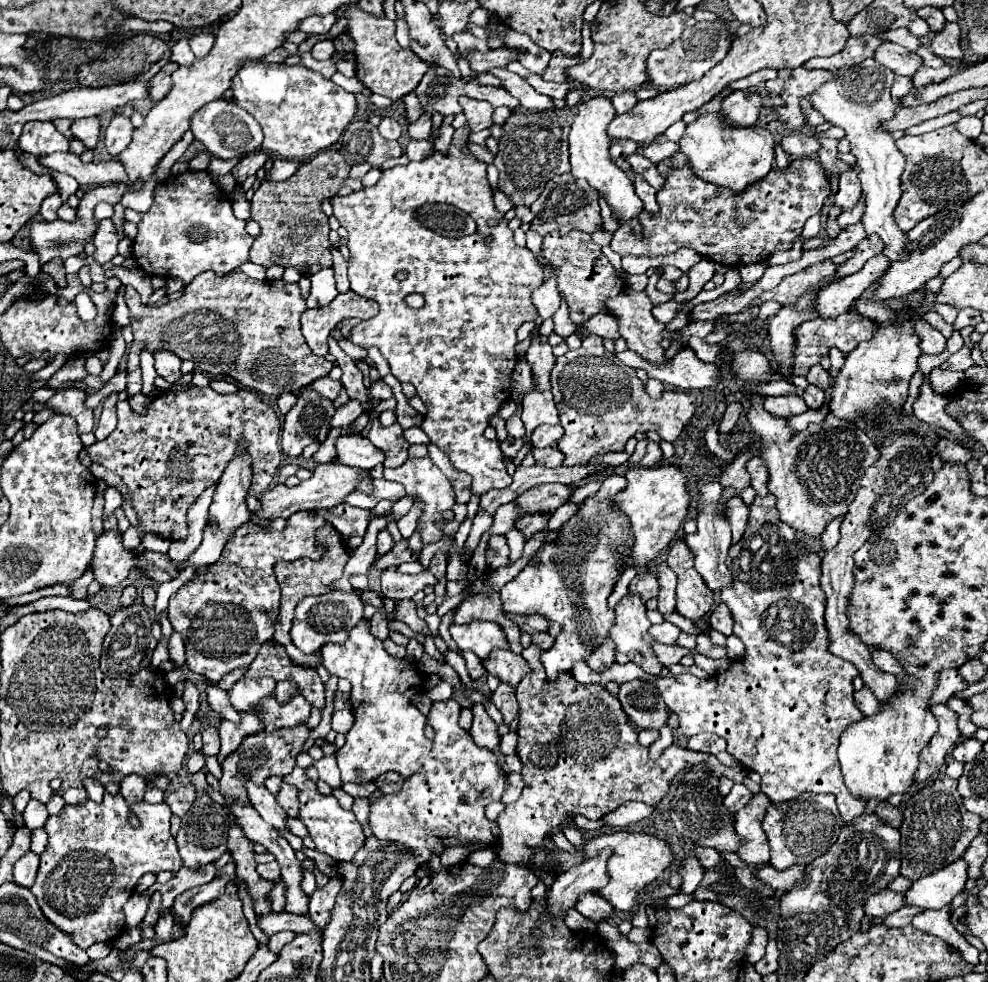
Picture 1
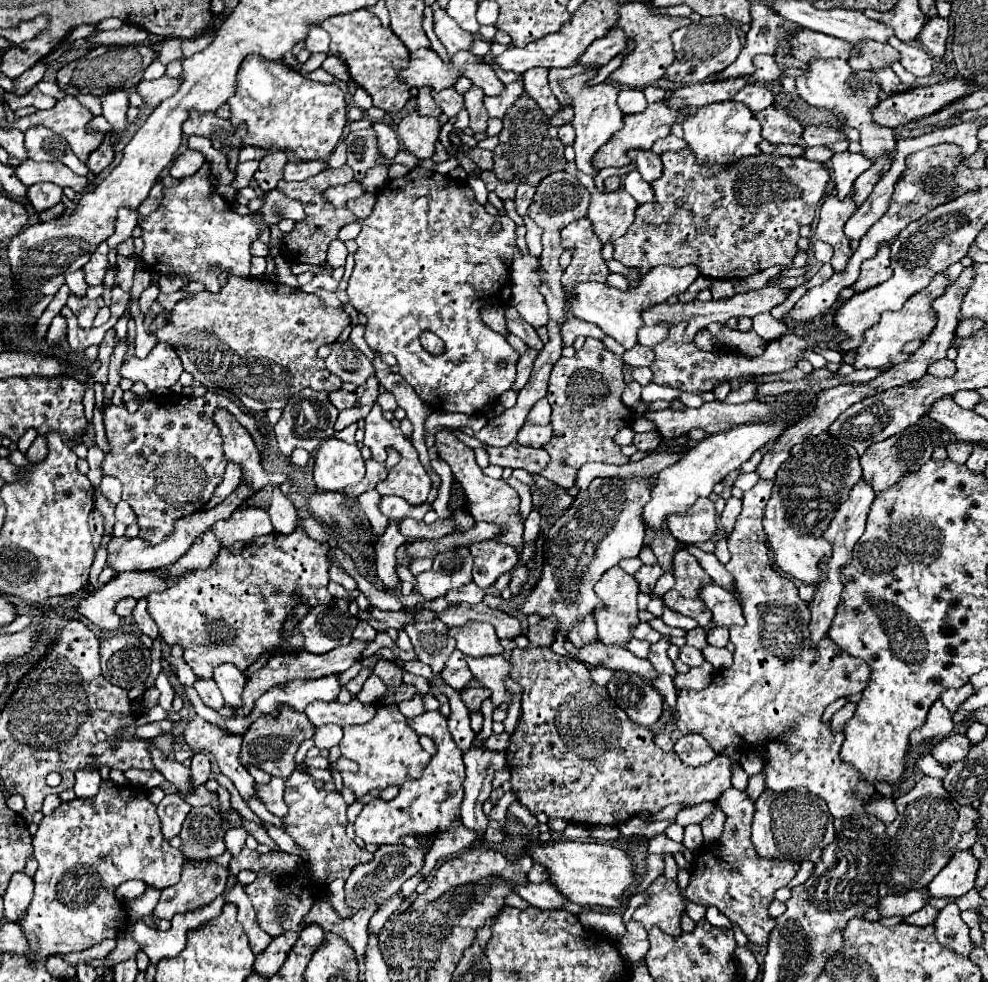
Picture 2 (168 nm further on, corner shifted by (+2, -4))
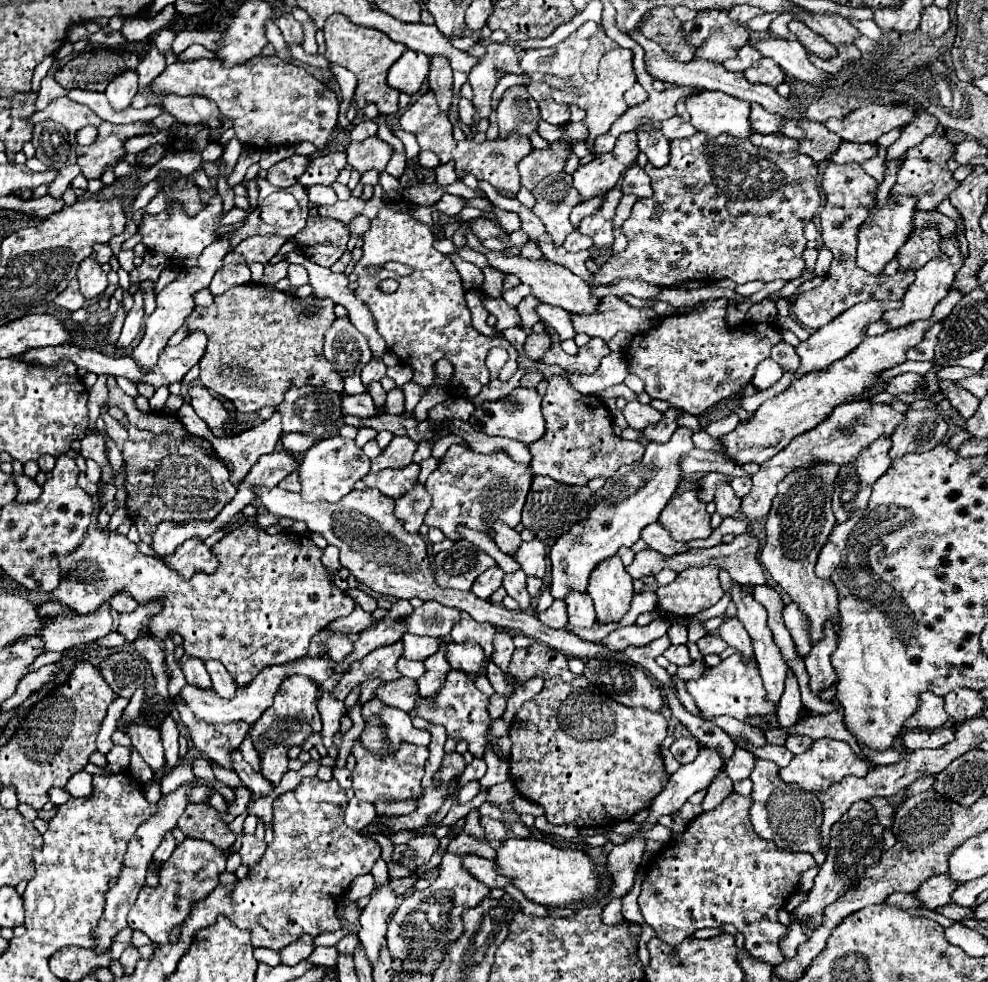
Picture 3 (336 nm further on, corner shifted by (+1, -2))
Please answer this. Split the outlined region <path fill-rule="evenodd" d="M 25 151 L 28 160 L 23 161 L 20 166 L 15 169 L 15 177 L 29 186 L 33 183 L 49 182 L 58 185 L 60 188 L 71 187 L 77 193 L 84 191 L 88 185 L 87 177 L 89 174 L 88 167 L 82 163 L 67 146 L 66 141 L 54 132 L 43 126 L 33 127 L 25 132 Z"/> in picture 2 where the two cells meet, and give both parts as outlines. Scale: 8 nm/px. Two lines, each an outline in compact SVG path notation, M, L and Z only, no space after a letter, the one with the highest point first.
M43 126L25 132L25 151L29 159L37 162L60 162L80 176L88 176L89 170L67 146L66 141Z
M33 159L23 161L15 169L15 177L18 177L23 185L49 182L60 188L71 187L76 194L84 191L89 183L86 176L77 175L63 163L37 162Z

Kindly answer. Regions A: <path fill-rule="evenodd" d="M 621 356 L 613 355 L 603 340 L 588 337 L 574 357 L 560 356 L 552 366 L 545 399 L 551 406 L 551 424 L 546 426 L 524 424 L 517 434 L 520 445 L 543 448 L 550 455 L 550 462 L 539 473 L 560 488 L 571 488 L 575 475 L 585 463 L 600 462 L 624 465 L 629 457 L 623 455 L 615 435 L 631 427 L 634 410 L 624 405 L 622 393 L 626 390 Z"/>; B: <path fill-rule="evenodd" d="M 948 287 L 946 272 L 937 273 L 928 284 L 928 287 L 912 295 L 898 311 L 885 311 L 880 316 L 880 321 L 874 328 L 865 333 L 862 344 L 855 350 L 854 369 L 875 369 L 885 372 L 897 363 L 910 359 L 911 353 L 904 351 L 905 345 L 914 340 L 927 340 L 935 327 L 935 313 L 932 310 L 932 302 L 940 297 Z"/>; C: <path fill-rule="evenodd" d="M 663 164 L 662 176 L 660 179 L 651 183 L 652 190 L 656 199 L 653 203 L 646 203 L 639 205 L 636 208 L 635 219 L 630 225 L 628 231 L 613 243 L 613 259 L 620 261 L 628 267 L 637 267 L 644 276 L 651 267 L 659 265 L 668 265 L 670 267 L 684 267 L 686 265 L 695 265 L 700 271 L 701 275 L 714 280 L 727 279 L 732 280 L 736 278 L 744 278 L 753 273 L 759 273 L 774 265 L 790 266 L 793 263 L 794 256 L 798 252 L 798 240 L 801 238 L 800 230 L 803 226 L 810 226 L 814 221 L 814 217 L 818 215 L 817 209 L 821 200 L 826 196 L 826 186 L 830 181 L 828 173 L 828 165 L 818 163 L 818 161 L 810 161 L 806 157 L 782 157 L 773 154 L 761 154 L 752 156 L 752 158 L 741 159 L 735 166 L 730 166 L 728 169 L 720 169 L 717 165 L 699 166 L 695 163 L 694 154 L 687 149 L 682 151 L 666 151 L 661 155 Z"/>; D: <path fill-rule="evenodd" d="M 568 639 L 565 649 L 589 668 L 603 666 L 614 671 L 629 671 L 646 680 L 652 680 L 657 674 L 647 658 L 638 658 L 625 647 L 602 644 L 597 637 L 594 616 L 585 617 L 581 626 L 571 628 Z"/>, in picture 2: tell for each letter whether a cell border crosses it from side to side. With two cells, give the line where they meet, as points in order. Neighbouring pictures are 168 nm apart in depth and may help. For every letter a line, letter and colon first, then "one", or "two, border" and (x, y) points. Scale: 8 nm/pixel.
A: two, border (551, 424), (552, 436), (544, 448)
B: one
C: one
D: two, border (597, 641), (585, 644), (579, 648), (569, 642)

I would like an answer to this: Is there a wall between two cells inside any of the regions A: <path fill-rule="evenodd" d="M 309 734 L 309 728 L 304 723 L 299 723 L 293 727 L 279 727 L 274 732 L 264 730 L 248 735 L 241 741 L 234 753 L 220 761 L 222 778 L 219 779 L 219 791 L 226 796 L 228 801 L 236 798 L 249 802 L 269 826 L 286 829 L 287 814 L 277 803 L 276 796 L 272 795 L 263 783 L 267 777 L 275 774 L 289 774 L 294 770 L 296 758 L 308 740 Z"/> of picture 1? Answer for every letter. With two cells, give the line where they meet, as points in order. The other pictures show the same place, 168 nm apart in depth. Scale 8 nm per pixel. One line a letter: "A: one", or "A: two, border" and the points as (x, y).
A: two, border (262, 784), (249, 781), (244, 786), (249, 801)

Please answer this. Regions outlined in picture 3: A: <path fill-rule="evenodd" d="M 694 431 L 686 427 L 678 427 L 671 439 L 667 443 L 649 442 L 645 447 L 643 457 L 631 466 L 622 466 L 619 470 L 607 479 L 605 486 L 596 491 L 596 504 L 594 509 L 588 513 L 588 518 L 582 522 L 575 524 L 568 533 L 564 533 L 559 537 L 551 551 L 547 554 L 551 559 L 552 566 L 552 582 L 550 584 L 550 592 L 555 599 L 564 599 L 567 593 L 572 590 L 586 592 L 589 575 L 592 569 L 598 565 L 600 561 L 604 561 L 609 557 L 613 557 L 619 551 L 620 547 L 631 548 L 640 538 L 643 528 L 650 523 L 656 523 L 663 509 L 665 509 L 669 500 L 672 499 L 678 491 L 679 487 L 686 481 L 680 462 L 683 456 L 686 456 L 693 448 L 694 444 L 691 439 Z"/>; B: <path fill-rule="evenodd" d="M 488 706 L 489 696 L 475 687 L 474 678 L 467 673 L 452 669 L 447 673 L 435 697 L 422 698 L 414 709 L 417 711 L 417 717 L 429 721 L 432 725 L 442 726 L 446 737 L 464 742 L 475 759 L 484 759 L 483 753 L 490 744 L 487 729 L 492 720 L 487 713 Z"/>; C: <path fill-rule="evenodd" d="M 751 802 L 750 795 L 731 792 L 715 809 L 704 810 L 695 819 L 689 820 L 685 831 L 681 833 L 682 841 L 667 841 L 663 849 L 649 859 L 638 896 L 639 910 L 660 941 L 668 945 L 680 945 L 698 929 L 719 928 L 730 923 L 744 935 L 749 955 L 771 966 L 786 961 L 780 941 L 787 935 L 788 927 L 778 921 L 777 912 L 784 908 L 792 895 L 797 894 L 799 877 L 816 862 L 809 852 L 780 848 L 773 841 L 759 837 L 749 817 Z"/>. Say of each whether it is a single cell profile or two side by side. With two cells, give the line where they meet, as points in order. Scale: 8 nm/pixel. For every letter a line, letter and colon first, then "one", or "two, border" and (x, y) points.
A: one
B: one
C: one

